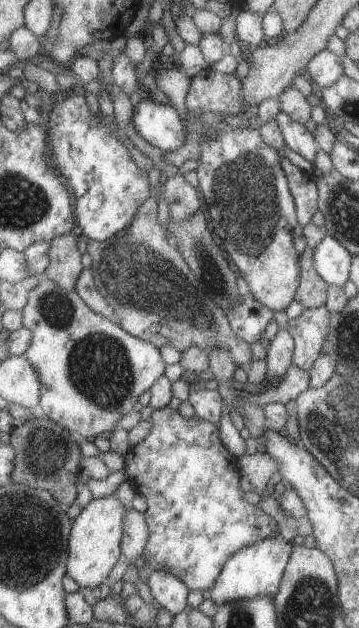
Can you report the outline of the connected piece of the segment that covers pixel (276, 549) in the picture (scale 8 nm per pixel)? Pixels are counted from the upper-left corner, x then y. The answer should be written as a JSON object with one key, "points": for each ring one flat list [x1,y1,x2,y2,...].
{"points":[[280,535,244,546,227,561,212,590,215,607,222,607,224,604,239,600,253,600,260,596,270,596,275,599,279,591,280,577,283,577,283,571,289,562,288,555,290,555,290,543,284,541]]}

